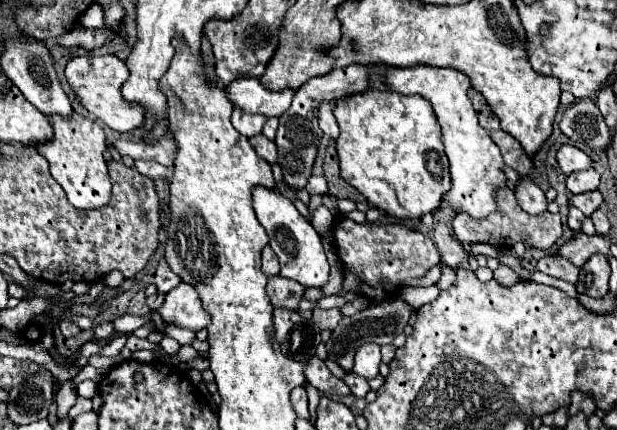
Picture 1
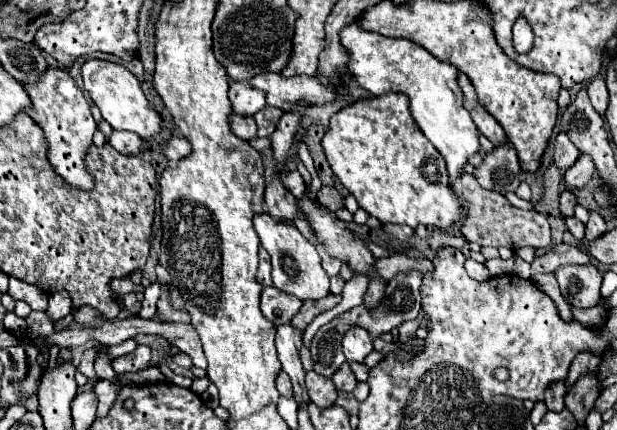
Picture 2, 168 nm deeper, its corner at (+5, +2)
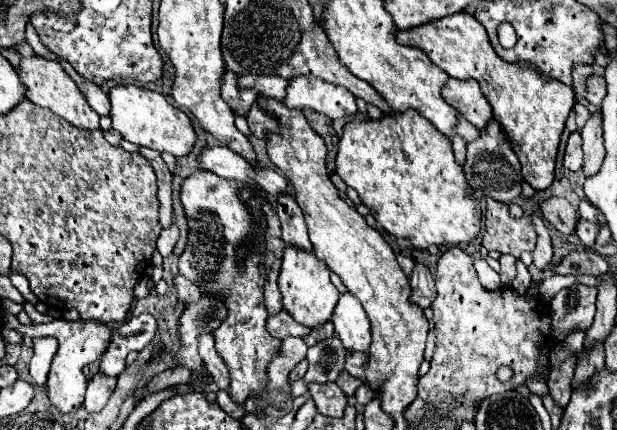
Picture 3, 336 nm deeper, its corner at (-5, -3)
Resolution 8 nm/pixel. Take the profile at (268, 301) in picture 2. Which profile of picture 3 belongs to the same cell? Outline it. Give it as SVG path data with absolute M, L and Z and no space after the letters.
M280 310L272 316L268 316L266 328L274 338L280 338L280 340L288 338L288 336L304 336L310 332L308 326L300 326L286 310Z

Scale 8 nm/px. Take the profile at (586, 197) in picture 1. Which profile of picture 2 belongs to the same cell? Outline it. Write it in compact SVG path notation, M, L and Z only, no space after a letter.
M562 191L560 193L560 213L562 213L562 217L574 215L574 205L576 205L576 197L570 191Z

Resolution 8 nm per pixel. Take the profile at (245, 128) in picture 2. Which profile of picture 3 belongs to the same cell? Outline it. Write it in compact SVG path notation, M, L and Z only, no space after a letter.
M226 70L222 80L222 98L238 116L246 116L248 110L256 104L258 94L254 90L240 90L236 84L236 78L238 78L236 74Z

